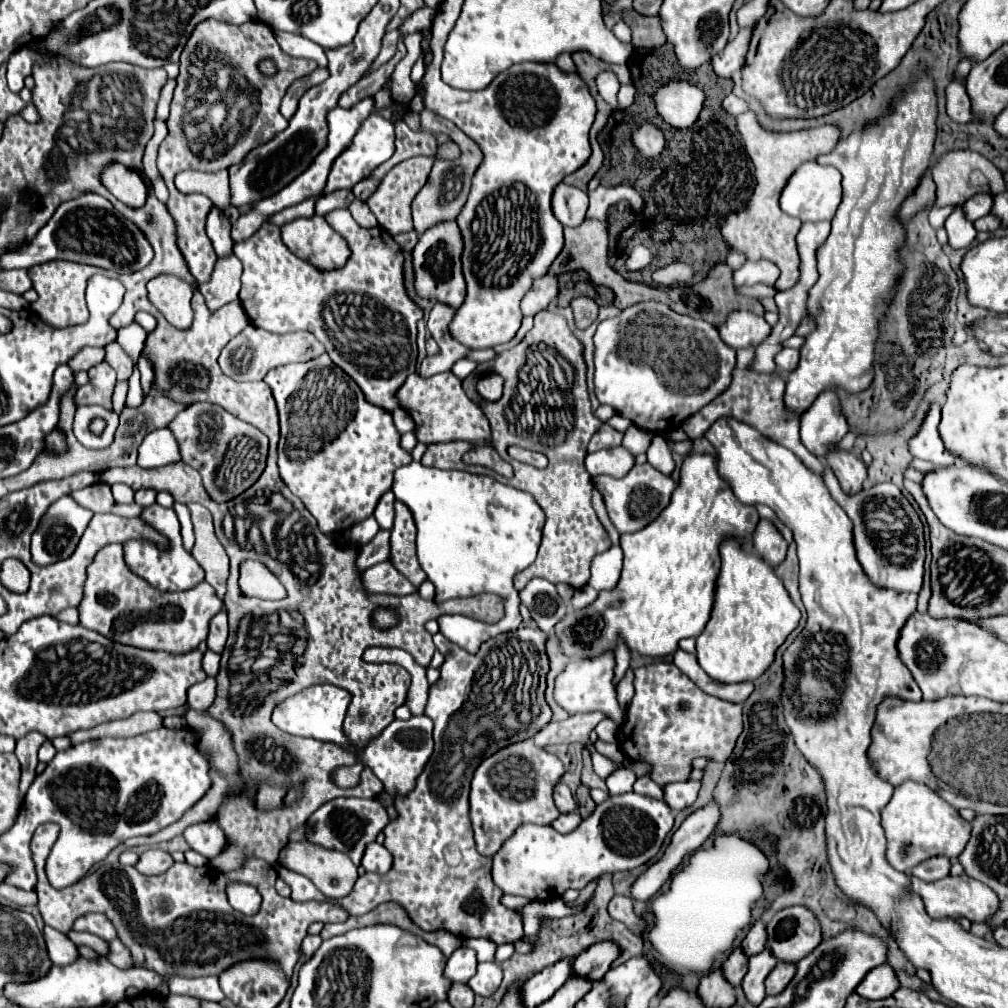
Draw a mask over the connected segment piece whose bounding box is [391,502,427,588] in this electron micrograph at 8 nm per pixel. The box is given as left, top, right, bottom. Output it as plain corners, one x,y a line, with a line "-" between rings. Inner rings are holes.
402,502
394,503
395,517
393,530
391,530
391,562
399,568
401,574
409,578
417,588
427,580
423,568
419,566
415,554
415,522
413,514

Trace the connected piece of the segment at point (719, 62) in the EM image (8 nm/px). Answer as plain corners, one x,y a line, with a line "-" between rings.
741,28
739,34
733,40
727,42
723,52
713,58
715,74
719,74
723,78
729,78
735,70
739,70
745,64
745,54
747,54
749,40
751,40
751,30

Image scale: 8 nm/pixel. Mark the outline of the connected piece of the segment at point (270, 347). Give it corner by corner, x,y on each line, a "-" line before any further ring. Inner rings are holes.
249,324
237,338
233,338
221,352
219,364
225,374
229,374
233,380
263,380
265,374
277,366
291,364
291,362
307,362
319,354
323,354
325,348
307,332
295,332
295,334
271,334
267,330
259,330
257,326

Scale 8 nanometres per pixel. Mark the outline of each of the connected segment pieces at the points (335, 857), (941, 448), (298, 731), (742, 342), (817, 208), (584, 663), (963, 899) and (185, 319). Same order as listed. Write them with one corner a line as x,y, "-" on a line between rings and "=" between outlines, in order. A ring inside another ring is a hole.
307,822
291,833
289,839
295,842
289,842
281,850
281,854
279,854
281,866
287,866
289,870
307,876
329,898
347,896
357,880
357,866
351,862
347,854
343,854
339,850
327,850
323,846
313,846
313,842
300,842
305,840
305,834
307,834
=
933,404
931,412
927,414
917,436
909,440
909,448
911,448
913,456
921,458
921,460
929,460
937,466
951,466
951,464
953,466
971,466
965,460
961,460
957,454
951,454
945,448
945,444
939,436
939,430
937,430
939,418
941,418
941,408
939,408
939,404
-
927,456
931,456
931,458
927,458
=
319,684
303,690
301,694
295,694
281,702
273,712
273,724
279,726
283,732
295,734
295,736
309,736
325,742
335,742
341,748
349,750
351,742
343,734
343,706
349,702
349,694
337,686
331,684
=
731,312
725,320
725,324
719,326
719,334
723,342
731,348
747,348
747,346
759,346
767,334
771,334
771,326
765,322
763,316
757,316
753,312
=
817,162
801,164
795,174
789,178
781,194
781,210
789,216
795,216
803,222
809,220
829,220
835,216
835,210
841,202
841,174
833,166
821,166
=
611,650
607,654
599,654
599,658
569,662
565,672
559,674
555,680
555,700
569,714
601,710
609,718
613,718
617,724
621,724
625,718
625,710
619,706
619,702
615,698
615,684
613,684
615,672
613,670
615,670
615,654
=
909,874
909,888
911,888
911,892
919,894
919,898
923,900
925,910
931,918
953,918
953,920
967,918
969,922
987,924
989,918
999,912
997,894
989,886
983,886
979,880
975,880
967,874
947,876
947,878
937,880
937,882
923,882
923,880
=
159,274
149,284
149,300
161,310
161,314
176,327
190,325
193,318
191,298
195,284
183,282
171,274

